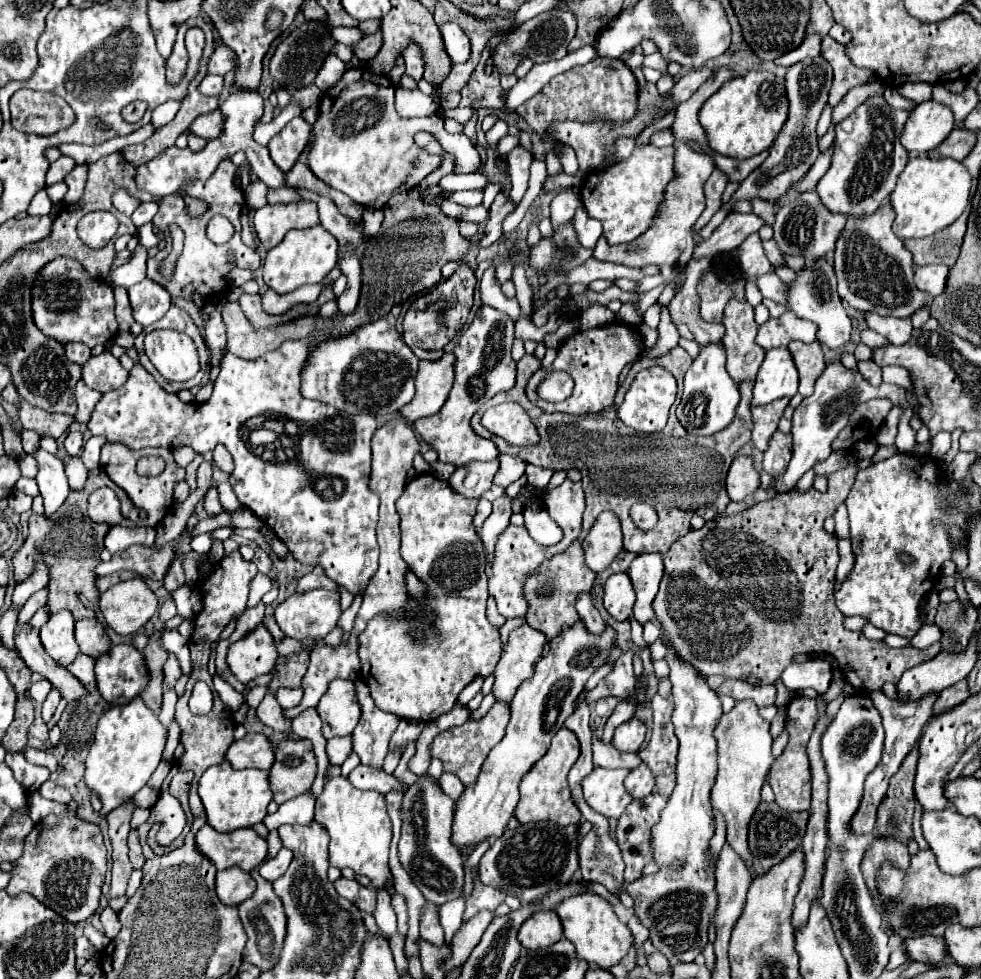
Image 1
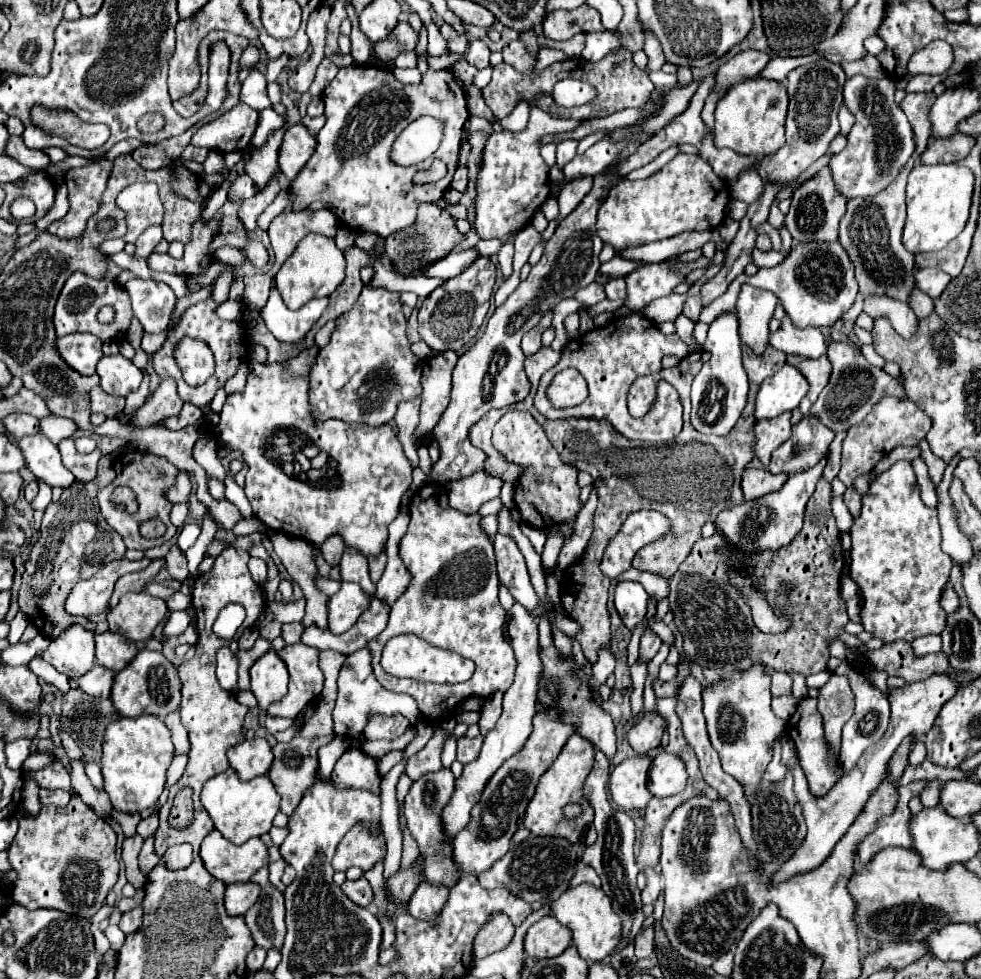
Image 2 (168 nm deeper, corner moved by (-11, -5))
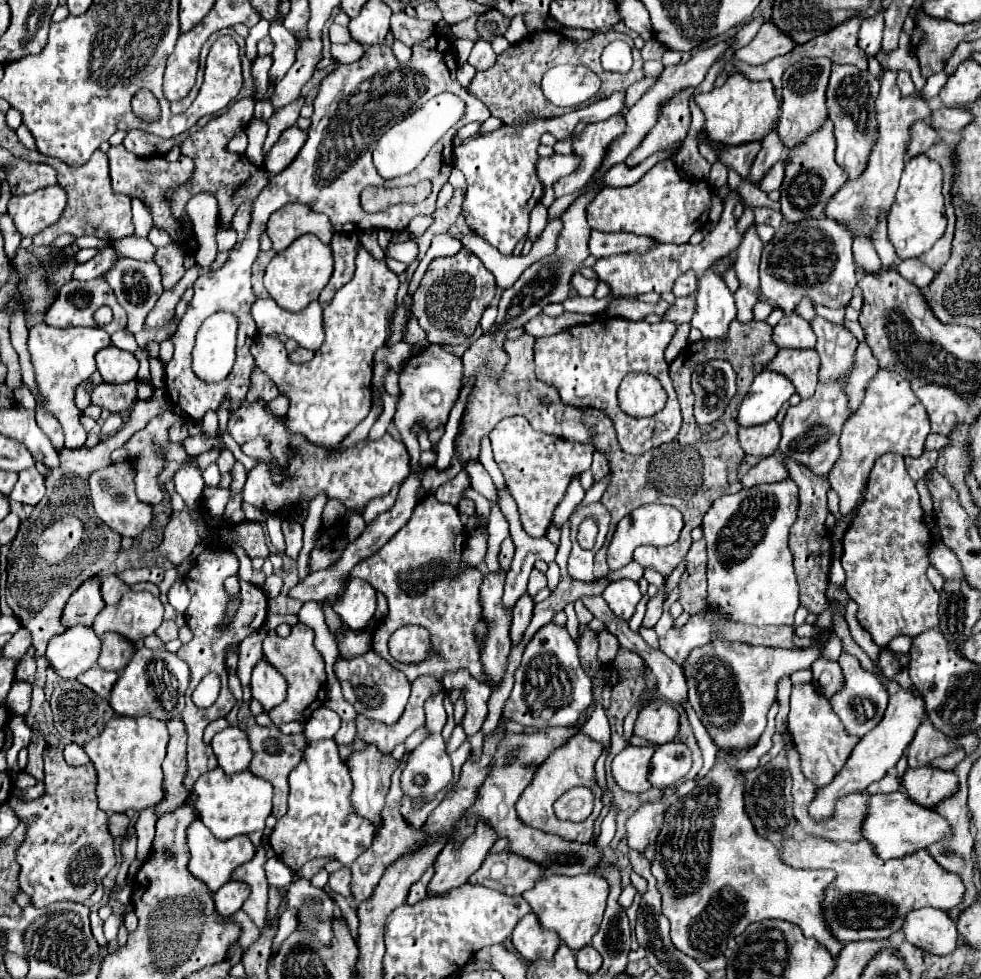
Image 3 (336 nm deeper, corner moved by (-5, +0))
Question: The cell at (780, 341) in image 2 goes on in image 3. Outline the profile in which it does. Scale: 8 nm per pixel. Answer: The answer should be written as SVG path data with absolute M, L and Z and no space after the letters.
M797 313L785 315L775 327L773 327L773 341L777 347L787 347L787 349L813 349L815 335L803 317Z

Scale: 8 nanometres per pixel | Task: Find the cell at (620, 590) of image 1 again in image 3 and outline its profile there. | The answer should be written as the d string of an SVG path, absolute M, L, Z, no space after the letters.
M621 579L621 581L613 581L605 587L605 591L601 593L601 597L607 601L607 605L611 607L611 611L629 621L635 613L635 607L641 599L641 591L639 585L635 581L629 579Z

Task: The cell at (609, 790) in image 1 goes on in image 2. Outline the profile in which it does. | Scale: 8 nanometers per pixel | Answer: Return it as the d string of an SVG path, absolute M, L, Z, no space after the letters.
M633 756L615 766L609 776L611 802L623 810L643 810L653 798L647 792L647 768L651 760L647 756Z

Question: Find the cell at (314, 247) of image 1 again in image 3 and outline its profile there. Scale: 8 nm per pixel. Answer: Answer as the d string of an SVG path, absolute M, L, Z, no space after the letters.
M301 235L285 251L277 253L265 271L265 289L277 301L279 307L291 313L299 313L311 301L319 297L333 273L331 247L321 243L315 235Z

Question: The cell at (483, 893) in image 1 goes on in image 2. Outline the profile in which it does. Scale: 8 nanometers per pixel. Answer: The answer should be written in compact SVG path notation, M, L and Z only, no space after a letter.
M495 912L477 932L473 942L473 956L485 958L497 950L503 950L513 938L515 926L503 912Z

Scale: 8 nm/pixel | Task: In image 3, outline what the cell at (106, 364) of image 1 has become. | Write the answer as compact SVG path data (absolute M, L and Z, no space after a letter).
M115 345L101 349L95 355L95 359L97 359L97 369L107 383L125 383L137 377L139 369L137 357L133 353L117 349Z

